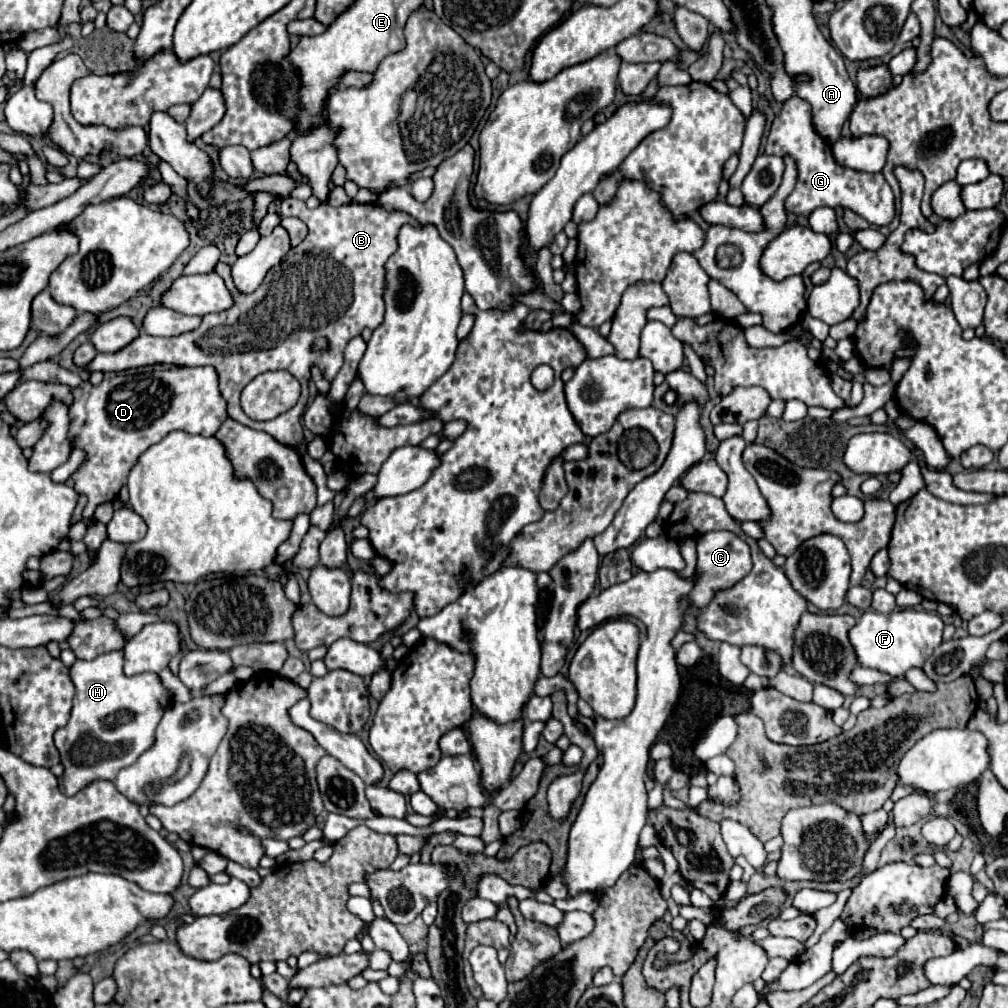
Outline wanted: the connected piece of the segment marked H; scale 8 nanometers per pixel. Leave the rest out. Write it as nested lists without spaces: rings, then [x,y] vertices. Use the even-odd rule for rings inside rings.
[[[123,650],[107,652],[97,656],[95,660],[77,660],[71,666],[71,680],[75,684],[75,698],[69,722],[55,732],[55,746],[61,754],[61,764],[65,768],[63,778],[59,778],[59,788],[67,796],[75,796],[93,780],[115,780],[119,770],[131,766],[151,744],[153,732],[163,716],[163,712],[171,706],[171,696],[159,674],[139,674],[127,678],[121,670],[123,666]]]

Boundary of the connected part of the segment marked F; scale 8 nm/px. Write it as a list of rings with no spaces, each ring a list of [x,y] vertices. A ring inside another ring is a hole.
[[[869,610],[861,620],[851,628],[849,638],[857,652],[861,666],[887,672],[891,676],[903,676],[911,668],[923,666],[923,662],[933,654],[933,650],[943,640],[943,620],[935,612],[917,612],[917,610],[895,610],[889,614],[877,614]]]

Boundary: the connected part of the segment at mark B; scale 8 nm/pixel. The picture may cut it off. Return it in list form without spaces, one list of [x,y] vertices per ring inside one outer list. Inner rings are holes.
[[[297,198],[283,200],[281,216],[301,218],[309,226],[309,234],[299,246],[289,250],[289,254],[281,260],[281,266],[277,268],[277,272],[267,272],[265,280],[261,282],[261,286],[255,292],[251,292],[251,294],[239,292],[235,288],[229,266],[225,262],[219,262],[215,270],[225,280],[227,288],[231,290],[231,294],[235,298],[233,308],[219,312],[219,314],[207,314],[201,322],[201,326],[193,332],[187,332],[187,334],[179,334],[179,336],[171,336],[171,338],[157,338],[157,336],[149,336],[149,334],[141,332],[131,344],[127,344],[119,352],[109,352],[109,354],[97,352],[95,358],[85,366],[85,370],[89,374],[93,374],[93,372],[121,372],[127,368],[151,366],[157,362],[159,364],[175,364],[175,366],[207,366],[207,364],[211,364],[219,374],[219,390],[229,404],[227,412],[233,420],[237,420],[237,422],[241,422],[253,430],[263,430],[287,446],[291,446],[291,442],[301,442],[303,440],[301,414],[303,414],[305,404],[307,404],[307,396],[309,396],[307,384],[311,378],[309,368],[313,364],[317,364],[323,370],[323,376],[331,382],[343,364],[343,348],[347,346],[347,342],[351,338],[359,336],[363,332],[363,328],[375,330],[379,324],[383,324],[383,288],[387,288],[387,284],[383,284],[383,268],[385,268],[389,256],[395,252],[395,236],[399,234],[399,228],[403,224],[419,224],[419,222],[413,220],[413,216],[409,216],[407,212],[401,212],[401,210],[387,212],[379,204],[355,204],[355,202],[351,202],[351,204],[345,204],[339,208],[333,208],[329,204],[321,204],[313,210],[309,210],[305,206],[305,202],[297,200]],[[347,270],[351,274],[349,286],[353,292],[353,300],[347,300]],[[317,338],[327,338],[327,348],[315,350],[313,342]],[[267,370],[287,370],[289,374],[293,374],[301,382],[301,398],[291,410],[277,416],[275,420],[255,422],[255,420],[243,416],[243,410],[239,404],[239,394],[247,386],[247,382],[251,382],[257,374],[263,374]]]

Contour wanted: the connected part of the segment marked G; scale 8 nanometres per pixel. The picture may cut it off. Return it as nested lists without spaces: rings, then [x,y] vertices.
[[[797,96],[789,98],[783,104],[783,110],[775,116],[765,144],[765,154],[775,154],[781,158],[791,156],[795,160],[797,184],[785,200],[787,212],[793,212],[797,216],[809,216],[819,206],[845,210],[851,208],[857,216],[865,218],[869,224],[875,226],[887,226],[895,216],[893,192],[889,184],[883,180],[883,174],[877,172],[863,176],[857,170],[839,166],[831,156],[831,144],[827,144],[827,140],[823,140],[823,136],[815,132],[811,120],[811,106]]]

